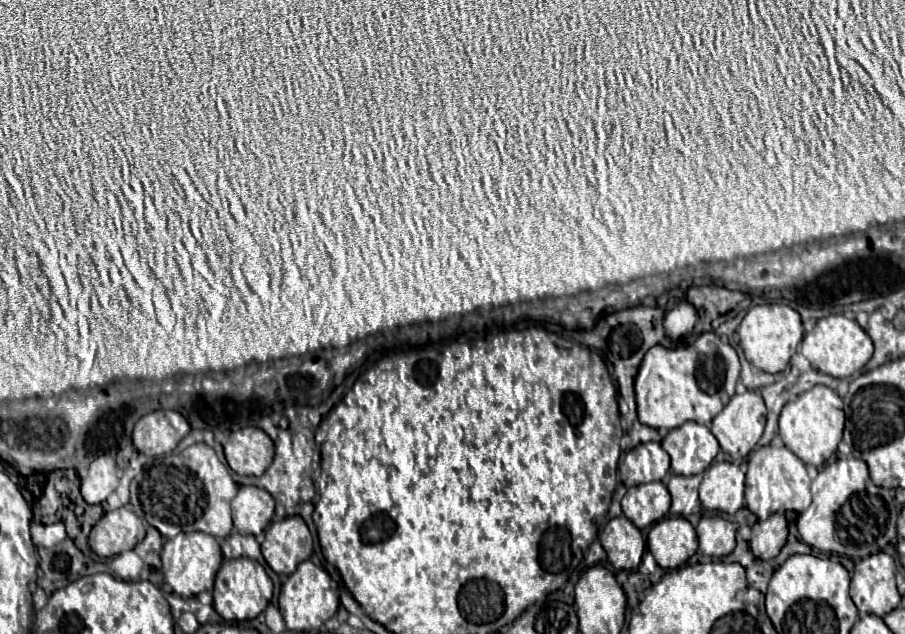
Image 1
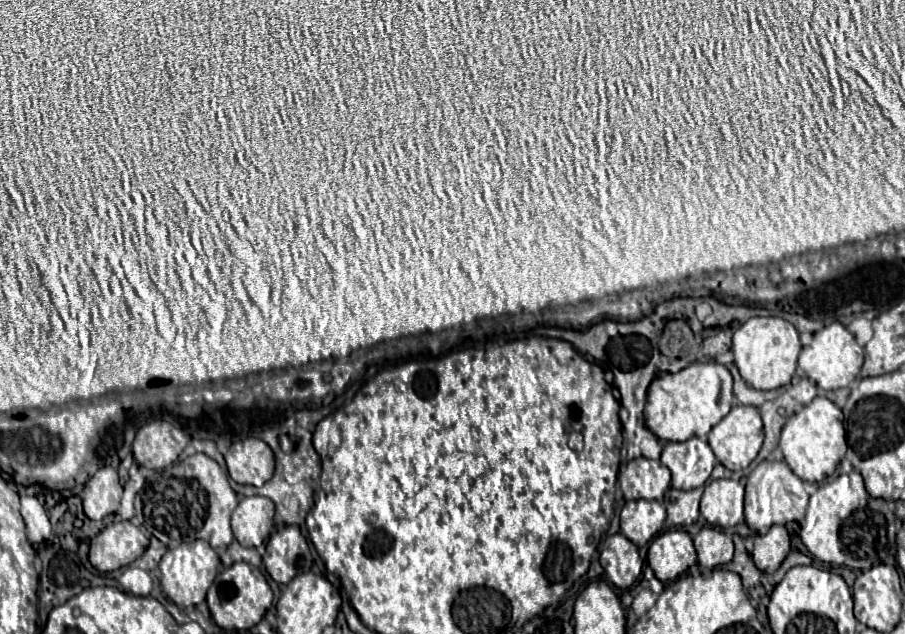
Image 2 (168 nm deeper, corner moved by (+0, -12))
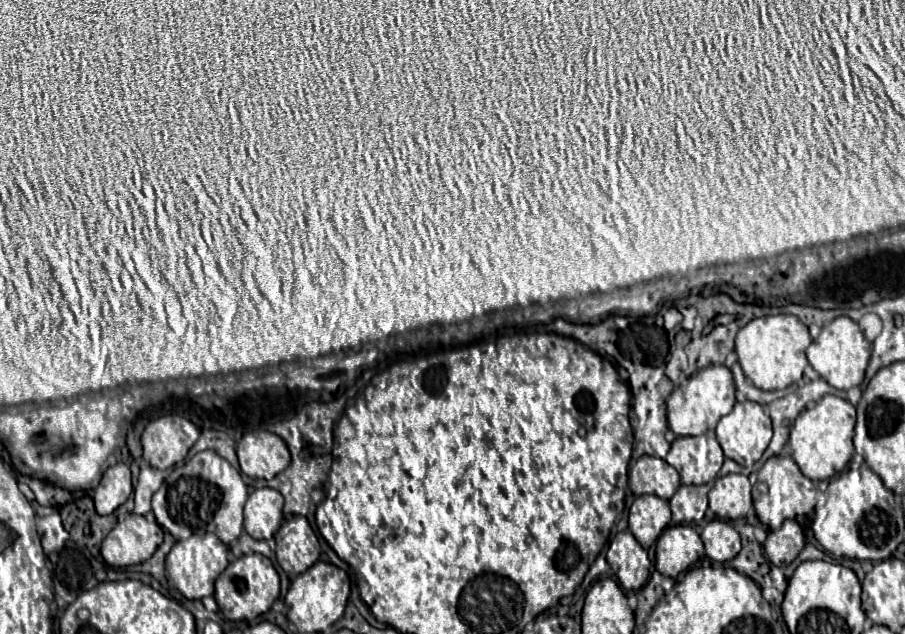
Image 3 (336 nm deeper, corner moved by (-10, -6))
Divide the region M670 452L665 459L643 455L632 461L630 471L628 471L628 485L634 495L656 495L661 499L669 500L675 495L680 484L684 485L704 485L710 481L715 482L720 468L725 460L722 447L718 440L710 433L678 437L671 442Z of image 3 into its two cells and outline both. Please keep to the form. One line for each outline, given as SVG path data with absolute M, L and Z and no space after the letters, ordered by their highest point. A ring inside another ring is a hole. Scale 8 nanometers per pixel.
M710 433L678 437L671 442L666 463L674 467L684 485L704 485L715 482L725 460L722 447Z
M643 455L632 461L628 471L628 485L634 495L656 495L669 500L680 487L678 471L665 459Z

